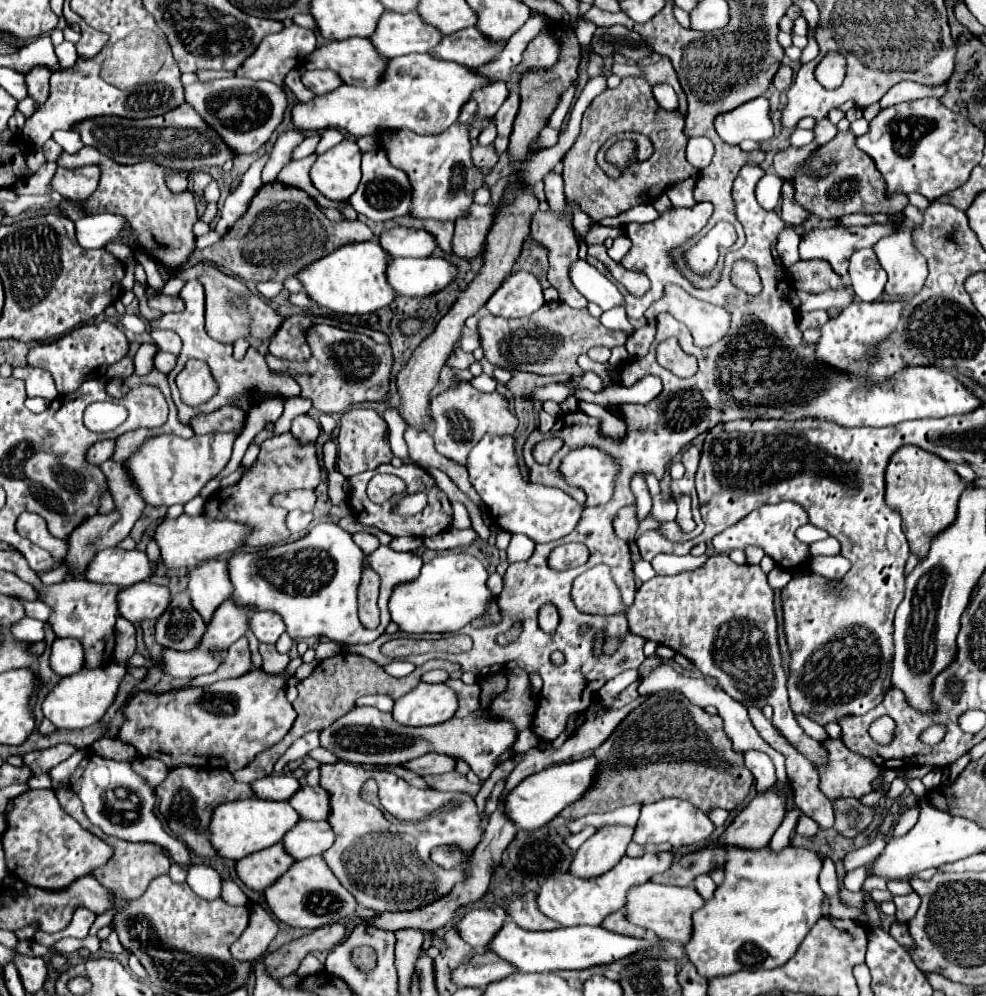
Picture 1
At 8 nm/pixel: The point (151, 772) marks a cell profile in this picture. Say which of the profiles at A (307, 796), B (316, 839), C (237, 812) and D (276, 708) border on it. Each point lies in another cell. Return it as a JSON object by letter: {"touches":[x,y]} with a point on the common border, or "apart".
{"A":"apart","B":"apart","C":"apart","D":{"touches":[155,758]}}

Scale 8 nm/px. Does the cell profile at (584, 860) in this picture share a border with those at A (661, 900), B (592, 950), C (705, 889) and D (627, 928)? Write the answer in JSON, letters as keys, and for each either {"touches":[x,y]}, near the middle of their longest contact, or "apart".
{"A":"apart","B":"apart","C":"apart","D":"apart"}

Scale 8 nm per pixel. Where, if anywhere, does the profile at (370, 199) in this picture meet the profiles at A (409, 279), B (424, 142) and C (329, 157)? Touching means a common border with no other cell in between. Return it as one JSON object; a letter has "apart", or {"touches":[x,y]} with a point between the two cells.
{"A":"apart","B":{"touches":[404,175]},"C":{"touches":[360,177]}}

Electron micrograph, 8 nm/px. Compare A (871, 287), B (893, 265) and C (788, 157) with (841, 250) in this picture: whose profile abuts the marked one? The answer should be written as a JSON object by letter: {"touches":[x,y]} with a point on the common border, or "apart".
{"A":{"touches":[851,255]},"B":{"touches":[886,235]},"C":"apart"}

